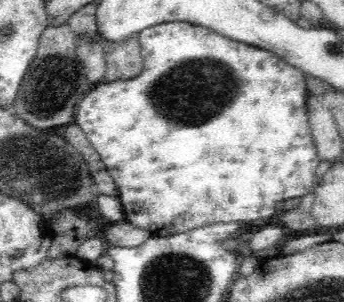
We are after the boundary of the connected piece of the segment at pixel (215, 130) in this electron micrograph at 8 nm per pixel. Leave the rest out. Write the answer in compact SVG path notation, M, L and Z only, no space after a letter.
M165 22L165 24L155 24L151 28L143 28L139 32L139 44L145 56L143 72L133 80L115 80L111 84L99 82L93 88L93 92L89 92L75 110L77 114L75 124L87 134L89 142L101 154L103 164L107 166L109 174L113 176L117 184L117 190L119 190L117 198L123 202L125 220L133 222L139 228L145 228L147 232L151 232L151 236L173 236L185 230L203 228L203 226L211 226L219 222L251 224L253 220L259 220L259 218L261 220L271 218L275 214L275 206L279 200L313 194L313 190L319 184L315 170L321 158L317 156L317 144L309 126L309 114L307 114L309 90L305 82L305 72L301 68L287 64L275 52L257 48L247 42L231 40L209 28L203 28L199 24L189 24L189 22Z

